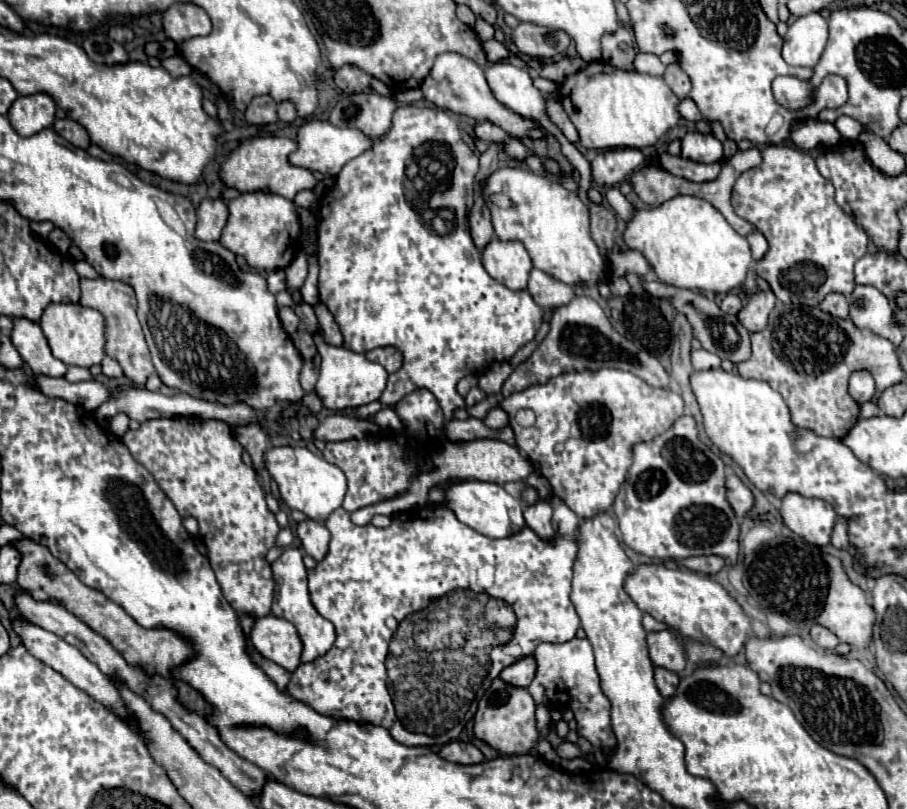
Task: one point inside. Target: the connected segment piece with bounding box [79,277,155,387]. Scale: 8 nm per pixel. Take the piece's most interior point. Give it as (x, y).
(115, 300)

